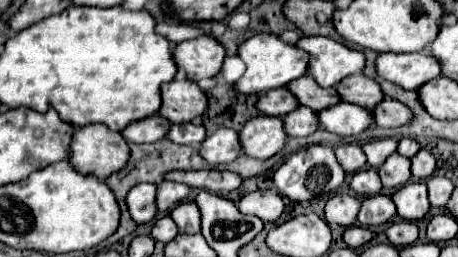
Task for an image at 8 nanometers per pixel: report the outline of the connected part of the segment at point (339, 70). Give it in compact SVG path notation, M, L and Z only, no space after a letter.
M305 36L297 46L311 54L309 70L323 88L335 86L335 82L341 82L351 74L359 74L365 68L365 54L361 50L349 48L331 38Z

